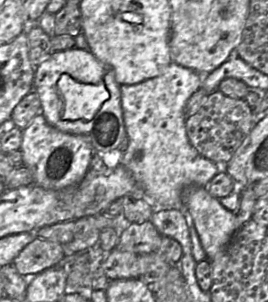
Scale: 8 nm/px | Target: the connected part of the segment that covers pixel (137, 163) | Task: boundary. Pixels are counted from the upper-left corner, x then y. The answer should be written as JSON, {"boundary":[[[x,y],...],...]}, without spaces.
{"boundary":[[[173,61],[157,77],[137,84],[120,86],[123,122],[128,137],[128,146],[122,152],[120,165],[132,174],[138,185],[144,190],[148,202],[152,202],[153,211],[176,209],[186,212],[183,203],[183,191],[194,185],[206,187],[206,184],[217,172],[226,172],[222,165],[200,155],[188,139],[186,103],[190,96],[201,87],[201,75]]]}

